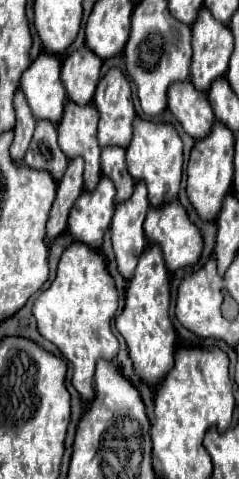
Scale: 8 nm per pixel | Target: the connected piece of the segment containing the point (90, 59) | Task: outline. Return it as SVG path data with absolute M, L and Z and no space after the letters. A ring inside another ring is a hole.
M87 47L69 53L61 67L61 81L73 103L87 105L93 99L101 71L101 59Z

